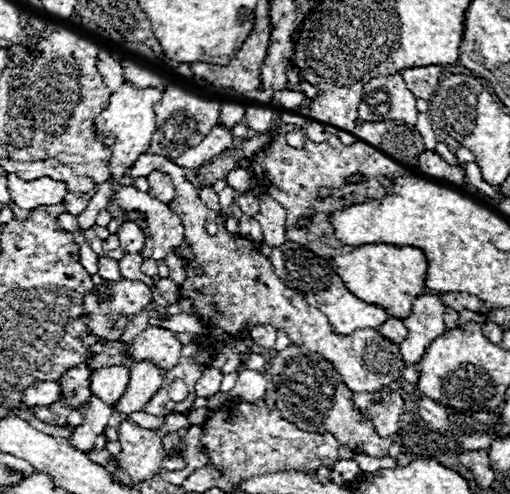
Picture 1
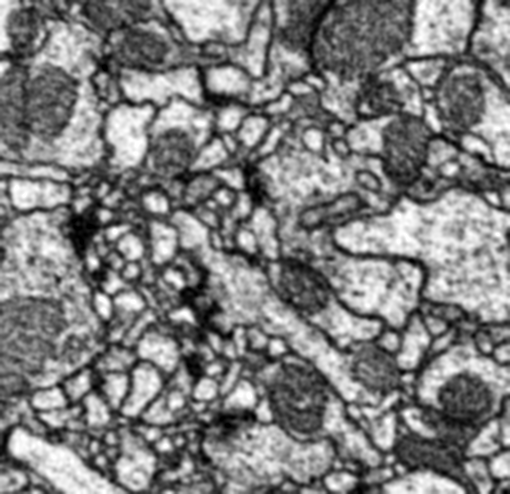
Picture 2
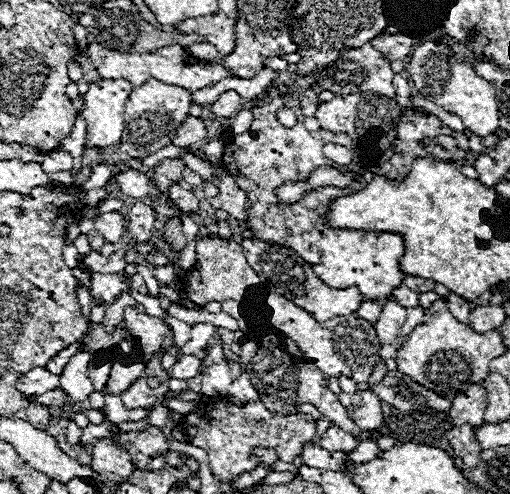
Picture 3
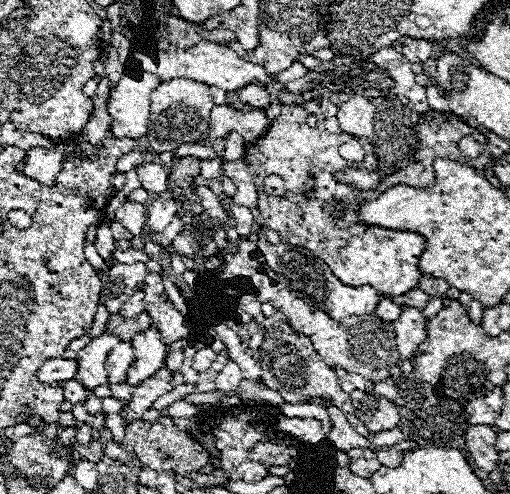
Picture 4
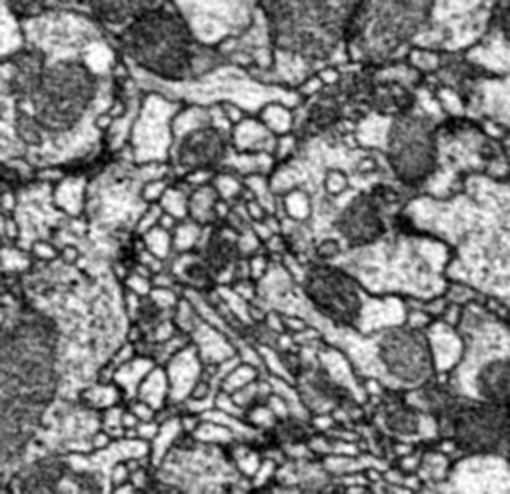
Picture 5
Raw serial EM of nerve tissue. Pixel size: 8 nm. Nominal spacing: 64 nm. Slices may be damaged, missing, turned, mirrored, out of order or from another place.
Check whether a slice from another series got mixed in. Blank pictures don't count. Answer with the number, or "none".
none

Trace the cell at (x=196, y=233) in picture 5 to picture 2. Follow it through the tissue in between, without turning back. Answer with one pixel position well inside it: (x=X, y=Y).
(x=164, y=240)

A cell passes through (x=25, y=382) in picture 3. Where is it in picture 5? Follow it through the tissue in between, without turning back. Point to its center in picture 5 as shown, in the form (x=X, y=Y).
(x=102, y=397)

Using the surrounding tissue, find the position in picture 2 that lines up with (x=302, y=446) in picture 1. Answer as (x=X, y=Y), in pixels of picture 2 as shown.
(x=297, y=456)

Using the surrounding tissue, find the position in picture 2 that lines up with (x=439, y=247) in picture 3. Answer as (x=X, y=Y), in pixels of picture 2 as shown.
(x=464, y=275)

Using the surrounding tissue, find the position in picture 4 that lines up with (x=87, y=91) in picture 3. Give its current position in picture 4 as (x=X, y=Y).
(x=109, y=83)

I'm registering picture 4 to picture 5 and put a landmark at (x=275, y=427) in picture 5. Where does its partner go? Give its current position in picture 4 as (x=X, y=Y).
(x=240, y=408)

